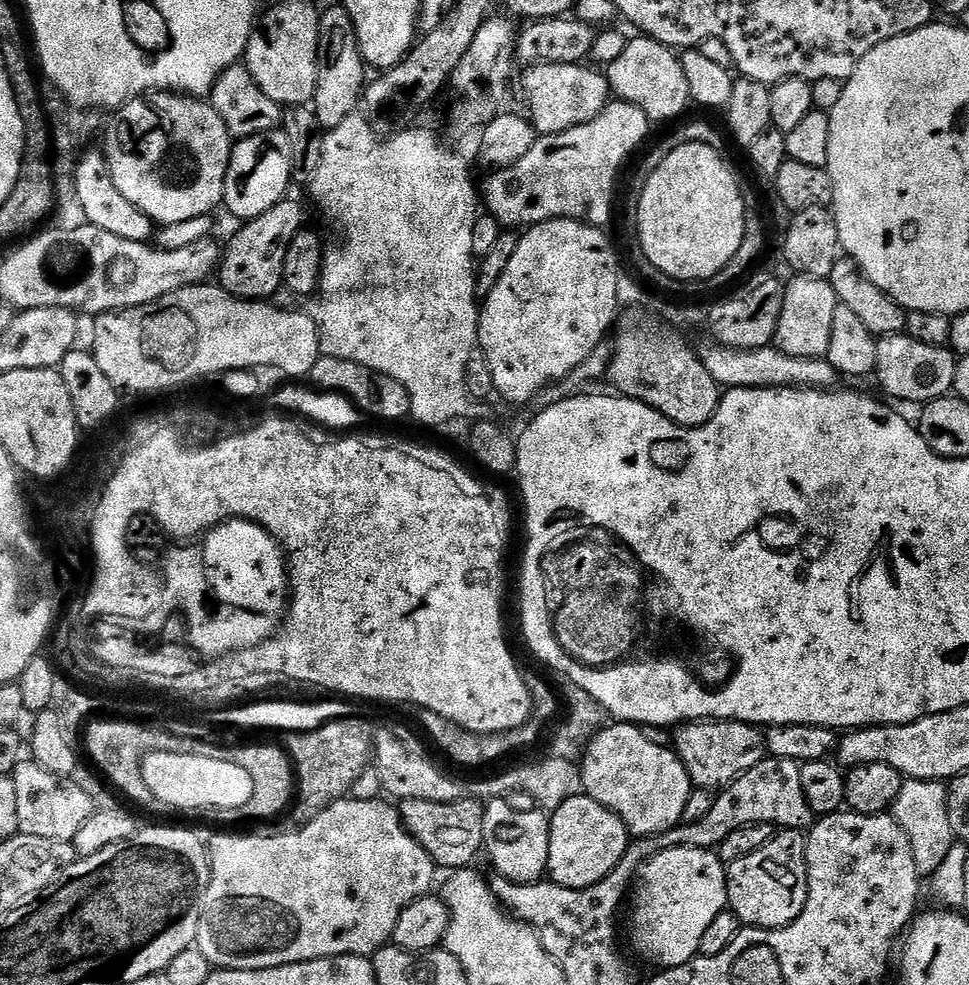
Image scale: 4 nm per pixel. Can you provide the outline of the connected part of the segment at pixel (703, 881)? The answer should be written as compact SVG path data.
M661 848L640 865L630 904L631 900L632 944L637 954L661 969L677 968L698 955L702 933L728 908L728 870L710 848Z

